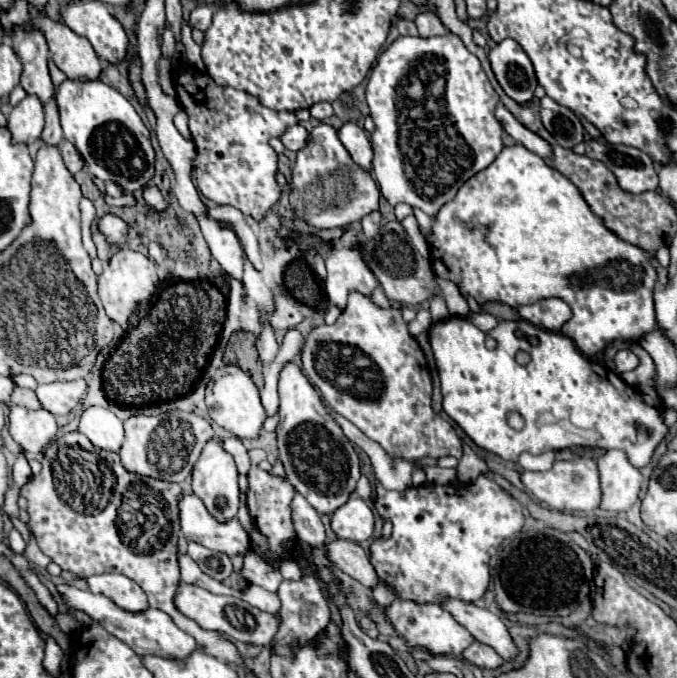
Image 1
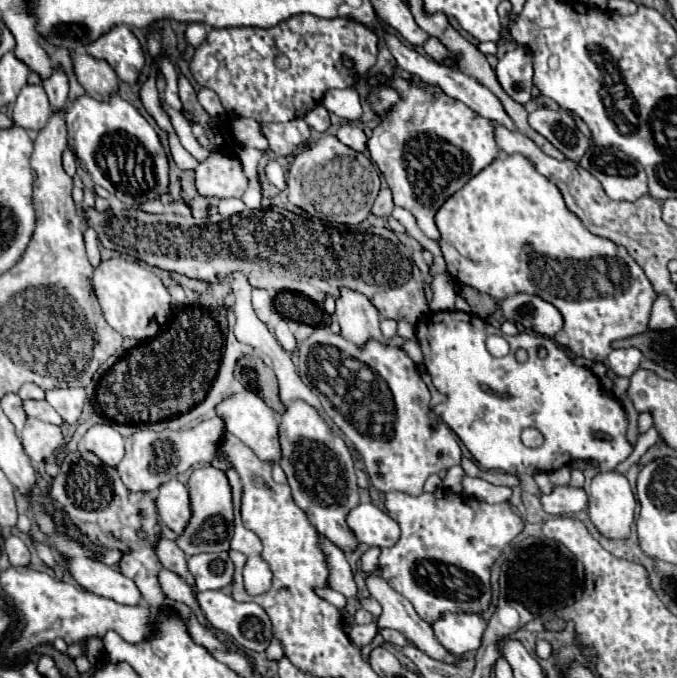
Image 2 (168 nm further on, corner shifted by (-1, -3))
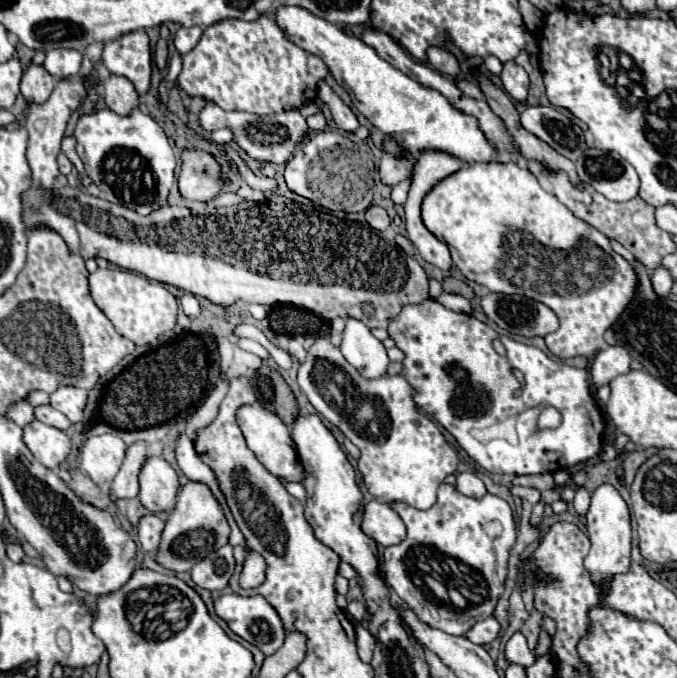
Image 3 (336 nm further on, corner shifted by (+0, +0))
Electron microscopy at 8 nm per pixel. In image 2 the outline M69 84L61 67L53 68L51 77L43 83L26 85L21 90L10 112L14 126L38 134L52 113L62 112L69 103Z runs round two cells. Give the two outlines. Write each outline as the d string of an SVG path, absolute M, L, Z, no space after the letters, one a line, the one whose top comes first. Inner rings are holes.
M61 67L53 68L51 77L47 77L42 85L47 93L52 113L64 111L69 103L69 84L67 75L62 72Z
M42 83L24 86L10 110L13 110L10 115L14 126L33 134L38 134L52 116L48 96Z

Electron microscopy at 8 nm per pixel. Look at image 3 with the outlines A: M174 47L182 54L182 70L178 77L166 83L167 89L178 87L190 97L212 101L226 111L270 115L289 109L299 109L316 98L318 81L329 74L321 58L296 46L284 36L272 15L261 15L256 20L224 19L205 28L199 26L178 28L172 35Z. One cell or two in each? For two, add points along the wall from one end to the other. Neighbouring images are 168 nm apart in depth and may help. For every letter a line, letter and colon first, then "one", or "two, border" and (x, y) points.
A: two, border (203, 28), (197, 43), (190, 50), (182, 54)

